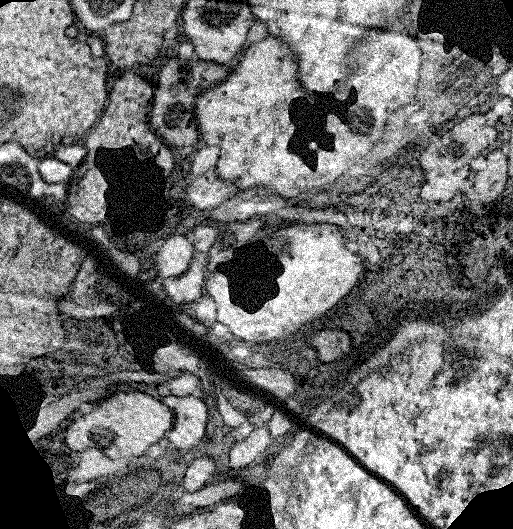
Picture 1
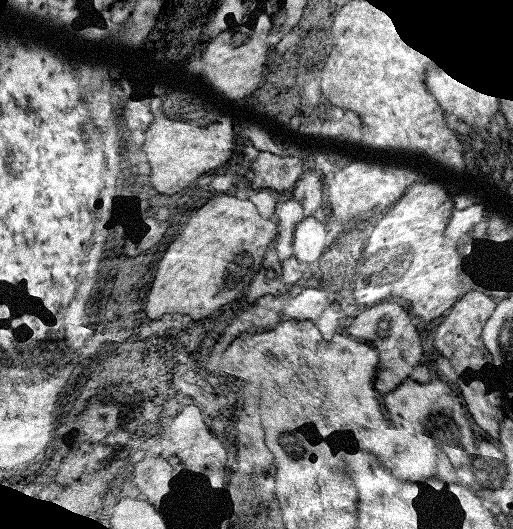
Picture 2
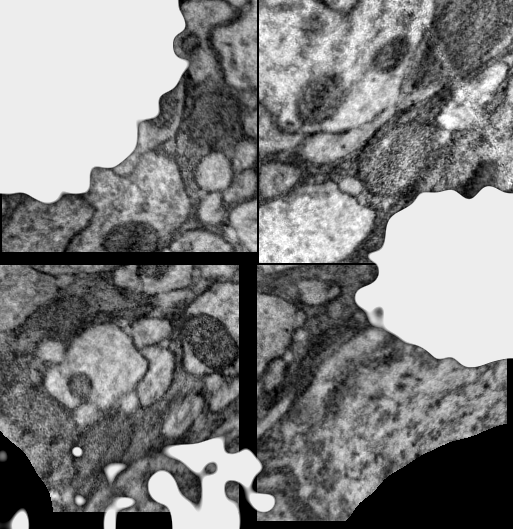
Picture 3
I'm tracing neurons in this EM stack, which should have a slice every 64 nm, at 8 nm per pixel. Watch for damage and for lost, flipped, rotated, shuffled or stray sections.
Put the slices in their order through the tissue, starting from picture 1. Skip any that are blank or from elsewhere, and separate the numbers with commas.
1, 2, 3

